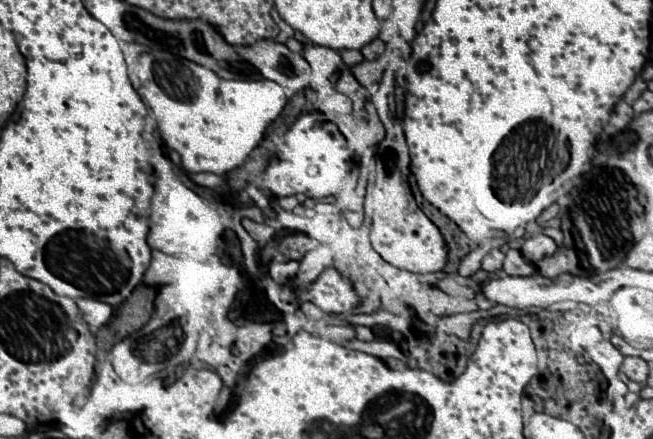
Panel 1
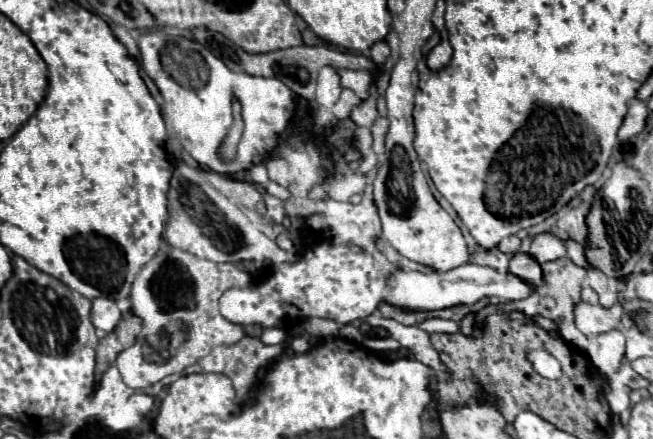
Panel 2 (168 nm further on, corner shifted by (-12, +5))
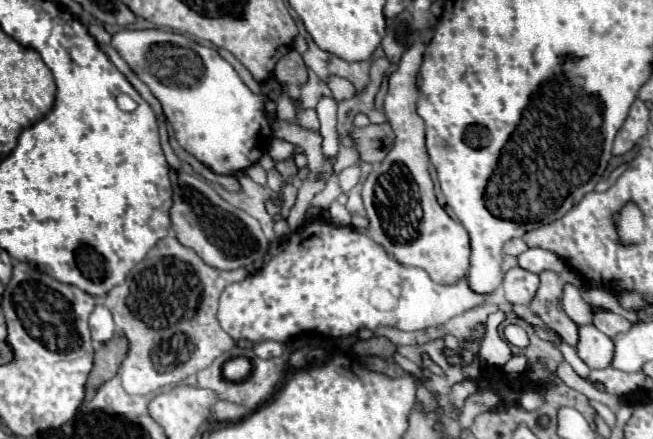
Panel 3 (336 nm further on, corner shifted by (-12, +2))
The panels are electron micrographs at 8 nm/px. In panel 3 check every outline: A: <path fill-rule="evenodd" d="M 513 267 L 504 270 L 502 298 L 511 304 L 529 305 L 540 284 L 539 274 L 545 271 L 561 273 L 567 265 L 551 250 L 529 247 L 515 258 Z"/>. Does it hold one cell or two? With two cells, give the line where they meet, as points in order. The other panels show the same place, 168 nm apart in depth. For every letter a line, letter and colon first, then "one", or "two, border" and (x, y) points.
A: two, border (514, 263), (526, 269), (538, 275)

